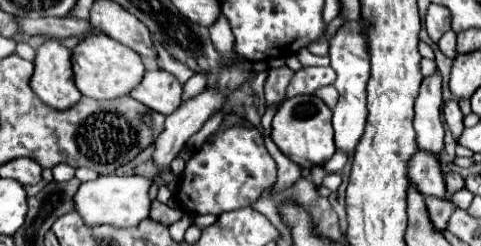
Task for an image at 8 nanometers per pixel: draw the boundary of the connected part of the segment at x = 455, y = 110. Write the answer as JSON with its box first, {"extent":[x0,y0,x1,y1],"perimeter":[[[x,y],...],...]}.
{"extent":[444,101,462,137],"perimeter":[[[446,101],[444,103],[444,119],[446,119],[446,123],[448,123],[448,127],[450,127],[450,131],[452,131],[452,135],[454,137],[460,137],[460,133],[462,133],[462,111],[460,111],[460,107],[458,107],[458,101]]]}

